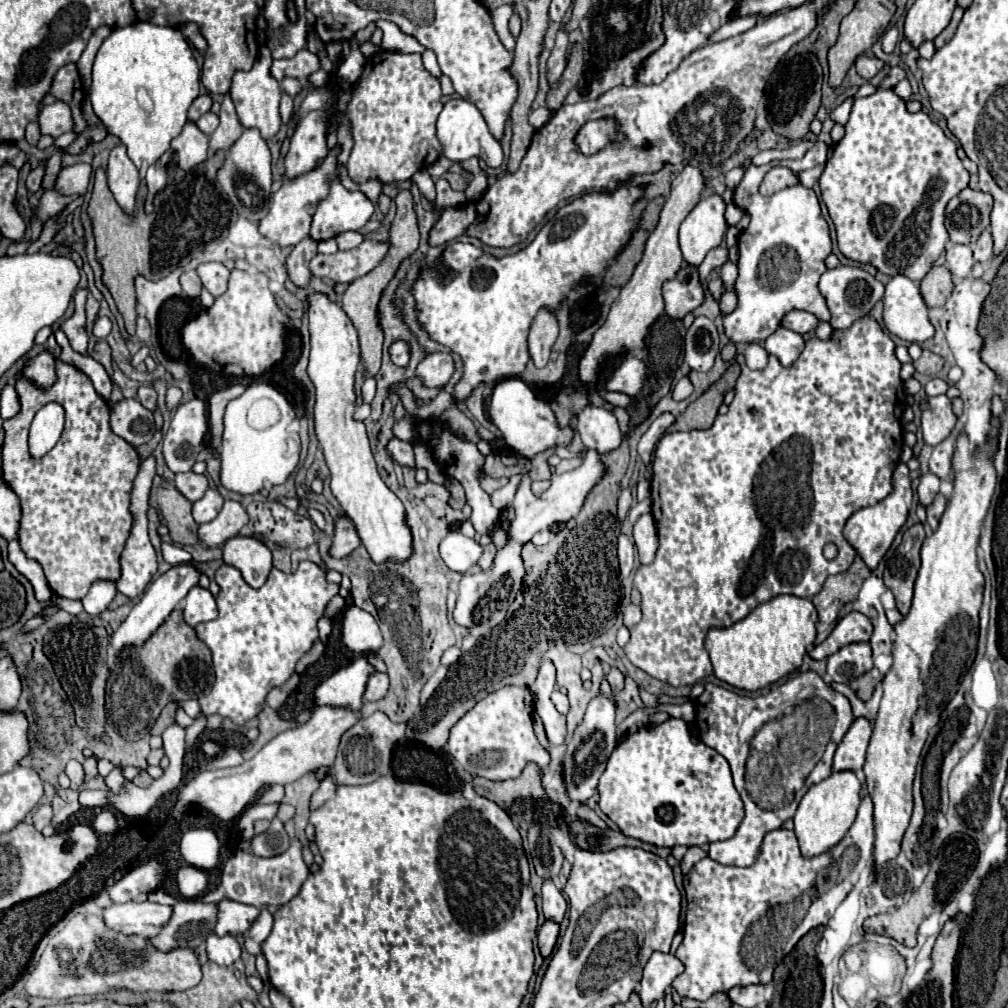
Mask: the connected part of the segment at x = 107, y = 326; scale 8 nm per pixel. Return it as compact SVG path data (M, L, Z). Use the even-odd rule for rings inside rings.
M100 317L93 327L93 335L100 340L105 339L112 330L112 323L107 317Z

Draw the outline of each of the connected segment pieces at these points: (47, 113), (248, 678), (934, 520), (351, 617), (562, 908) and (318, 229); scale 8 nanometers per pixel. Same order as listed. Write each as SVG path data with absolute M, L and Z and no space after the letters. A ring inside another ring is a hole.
M54 102L50 106L44 106L38 114L38 126L42 134L48 134L52 138L58 138L72 128L72 116L68 112L68 104Z
M308 560L300 562L298 570L292 574L284 574L284 572L272 568L266 584L258 590L250 588L244 582L242 574L228 564L222 564L216 570L216 582L220 586L220 594L216 596L220 614L216 620L202 622L196 626L198 636L212 650L214 676L216 676L210 694L200 698L200 706L206 716L220 714L224 718L230 718L236 724L244 724L262 710L266 694L274 686L284 684L284 680L288 680L288 676L294 672L296 662L310 650L312 642L318 638L316 622L324 614L324 608L330 602L330 598L338 594L338 584L326 582L324 570L318 564L308 562Z
M938 494L936 500L926 508L928 524L930 524L932 530L938 528L938 522L940 522L940 518L942 518L942 514L944 514L944 508L946 508L946 500L944 500L944 496L940 496L940 494Z
M354 604L348 606L342 616L342 640L352 652L368 654L368 660L372 660L380 672L386 672L386 664L376 658L376 652L382 644L382 634L372 614L360 610Z
M550 880L542 886L542 910L546 920L552 920L556 924L560 924L566 914L566 900Z
M336 178L330 194L320 202L312 220L310 236L314 240L326 240L340 232L357 231L370 220L374 204L362 192L348 192Z

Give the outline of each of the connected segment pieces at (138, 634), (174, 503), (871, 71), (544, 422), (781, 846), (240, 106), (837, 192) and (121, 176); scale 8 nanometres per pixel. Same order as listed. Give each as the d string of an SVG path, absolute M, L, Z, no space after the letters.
M188 562L188 564L178 564L178 566L172 566L168 572L160 574L144 592L144 596L140 598L138 604L134 604L132 612L128 614L128 618L120 624L120 628L112 634L112 644L116 650L122 650L126 644L134 644L134 646L140 646L144 640L148 640L148 636L168 618L168 614L180 606L180 602L186 598L188 590L194 588L200 580L200 570L196 564Z
M154 478L152 494L150 494L152 506L158 508L162 514L162 522L166 520L166 526L170 530L170 536L174 542L180 544L200 544L198 538L198 524L192 518L192 506L190 502L174 488L174 484L164 482L162 478Z
M860 56L858 60L856 60L856 70L858 70L858 74L862 76L862 78L866 78L866 80L872 80L882 68L884 68L884 62L882 60L878 60L878 58L868 58L868 56Z
M520 378L500 380L496 384L492 396L490 396L490 402L488 402L486 410L490 414L490 420L502 432L506 444L510 448L514 448L516 452L520 452L524 458L534 458L538 452L542 452L542 450L546 450L550 446L560 446L560 444L564 446L572 438L570 428L558 428L556 418L554 418L554 414L550 410L550 404L536 398L532 388L526 386Z
M862 798L858 816L844 836L844 846L832 848L820 856L806 858L800 852L794 830L778 828L764 836L764 844L758 860L750 868L722 866L712 858L696 862L684 880L686 892L686 918L684 940L676 950L676 958L684 964L684 972L672 982L674 990L682 998L708 1000L714 992L728 992L734 986L768 984L776 964L796 946L796 942L812 928L828 924L834 910L844 902L850 890L856 886L862 870L868 866L874 850L874 826L872 826L872 800Z
M262 48L252 70L236 72L236 76L232 78L232 86L230 86L230 98L236 106L236 114L242 122L242 126L244 128L258 128L264 140L276 136L276 132L280 130L278 106L280 106L282 92L280 92L278 82L272 80L272 76L270 76L270 64L272 64L272 56L270 56L268 48Z
M878 88L874 94L866 96L866 98L858 98L854 102L854 108L852 108L852 114L850 114L850 120L848 124L844 126L846 128L846 134L844 138L834 146L834 154L830 156L830 160L826 162L826 168L818 180L820 184L820 190L822 190L822 200L826 204L826 208L830 210L830 218L836 226L836 236L838 236L838 248L840 252L848 258L848 260L854 260L854 262L860 262L860 264L872 264L876 270L880 270L882 274L888 274L888 276L896 276L896 274L904 274L908 276L910 280L914 282L920 282L928 272L930 268L934 266L934 262L938 260L938 256L944 252L944 246L948 242L948 232L946 232L946 226L944 226L944 220L946 220L946 204L950 202L950 198L954 198L960 190L964 190L968 186L968 172L966 168L962 166L960 158L956 156L956 144L944 134L944 130L934 124L924 112L918 112L918 114L910 114L906 110L906 102L896 96L894 90L890 88Z
M122 144L112 148L106 174L108 174L108 186L110 186L118 206L128 216L132 216L136 192L140 186L140 176L138 176L138 168L132 164L132 160L128 158L126 148Z

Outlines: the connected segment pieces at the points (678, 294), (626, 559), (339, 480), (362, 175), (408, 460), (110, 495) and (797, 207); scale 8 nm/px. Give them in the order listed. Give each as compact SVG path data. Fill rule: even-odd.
M684 264L674 280L668 280L662 288L666 314L674 320L684 320L704 300L702 284L698 282L696 266Z
M624 534L618 536L618 562L620 574L626 578L634 568L634 544Z
M314 292L308 298L308 326L310 326L310 364L308 376L316 386L314 428L326 464L332 472L332 494L340 502L342 510L352 518L362 538L362 546L370 552L370 558L378 564L388 558L404 560L412 552L412 534L404 524L404 506L396 494L380 480L376 462L370 450L370 440L364 422L354 418L356 392L354 378L362 360L358 334L348 320L342 306L332 302L326 294Z
M382 52L374 60L368 58L364 72L358 80L358 86L354 90L354 96L348 104L346 112L337 112L335 116L338 128L342 118L348 116L352 124L352 136L354 136L354 148L348 160L348 176L354 182L366 182L370 178L380 180L382 184L392 182L404 182L412 180L412 176L428 168L438 160L442 154L442 144L436 138L436 116L443 108L442 90L438 78L430 76L428 70L422 66L420 54L402 54L402 52Z
M392 438L388 440L386 444L386 450L392 458L392 462L400 464L400 466L406 466L406 468L416 468L416 460L414 460L414 442L406 442L406 440L400 440L400 438Z
M58 360L58 380L46 392L38 390L26 378L16 380L16 392L20 398L20 412L14 418L4 420L6 438L2 450L2 468L4 482L18 494L22 502L18 542L22 552L42 566L48 586L56 596L82 600L94 582L98 580L114 582L122 574L120 554L134 524L134 516L130 512L130 494L134 478L140 470L140 456L134 446L130 446L126 440L122 440L110 430L108 424L110 410L106 400L96 394L92 382L74 366L68 366ZM50 402L60 402L60 406L66 410L64 432L58 444L46 456L34 460L28 452L28 428L34 414Z
M816 142L800 160L772 160L766 166L748 164L742 182L736 186L734 204L750 214L750 226L738 234L740 274L734 284L738 304L724 316L724 332L734 344L764 342L792 310L818 312L822 322L830 322L830 310L826 298L818 290L818 280L826 272L824 260L832 252L832 242L814 190L792 186L772 196L762 196L758 192L758 186L770 168L788 166L790 170L808 170L826 162L826 150L828 146L824 142Z

